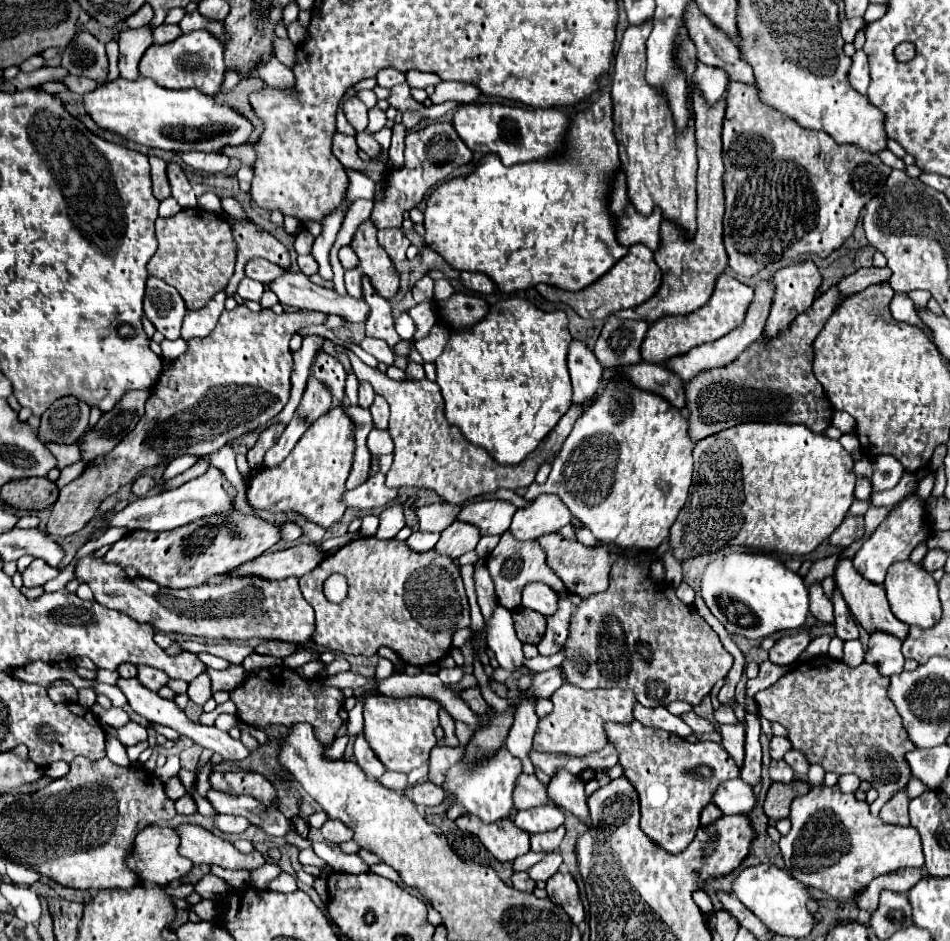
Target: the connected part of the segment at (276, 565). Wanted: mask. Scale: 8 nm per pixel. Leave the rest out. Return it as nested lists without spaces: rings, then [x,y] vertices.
[[[295,545],[279,553],[261,555],[249,563],[243,563],[233,571],[233,575],[259,575],[265,579],[285,579],[285,577],[303,577],[311,573],[323,559],[325,551],[319,545]]]

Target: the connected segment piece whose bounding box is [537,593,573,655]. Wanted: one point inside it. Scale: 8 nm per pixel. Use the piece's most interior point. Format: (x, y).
(557, 625)

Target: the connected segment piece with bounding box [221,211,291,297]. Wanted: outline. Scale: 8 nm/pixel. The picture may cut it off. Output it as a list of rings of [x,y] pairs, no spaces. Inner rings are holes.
[[[225,211],[221,215],[229,223],[235,243],[237,243],[237,265],[226,287],[228,297],[236,293],[239,282],[245,276],[244,267],[253,257],[263,257],[271,263],[277,263],[289,269],[289,263],[291,263],[289,251],[271,233],[267,233],[265,229],[261,229],[257,223],[249,219],[235,219],[235,217],[229,217]]]

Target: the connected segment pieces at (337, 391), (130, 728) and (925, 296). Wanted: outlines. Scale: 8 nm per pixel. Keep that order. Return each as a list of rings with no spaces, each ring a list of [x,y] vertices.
[[[319,351],[315,355],[311,373],[317,381],[321,381],[331,391],[331,397],[333,397],[335,403],[343,403],[347,373],[345,373],[345,369],[343,369],[343,365],[337,357],[333,357],[325,351]]]
[[[129,721],[123,727],[119,727],[117,733],[119,733],[119,741],[123,745],[127,745],[127,747],[129,745],[137,745],[139,741],[145,741],[147,739],[147,729],[141,727],[141,725],[137,725],[137,723],[133,723],[133,721]]]
[[[915,289],[915,291],[909,291],[909,297],[913,299],[915,307],[921,307],[921,309],[925,309],[925,307],[927,307],[927,303],[929,303],[929,299],[931,299],[929,291],[923,291],[923,289]]]

